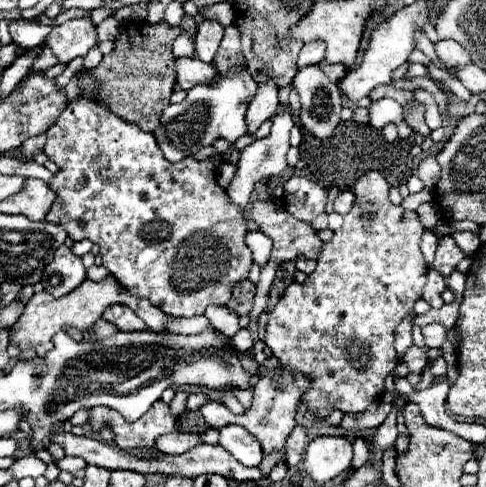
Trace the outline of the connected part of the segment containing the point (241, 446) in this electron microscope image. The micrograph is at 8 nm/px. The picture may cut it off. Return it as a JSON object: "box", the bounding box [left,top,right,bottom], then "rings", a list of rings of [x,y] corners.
{"box":[220,426,262,466],"rings":[[[224,426],[220,428],[220,446],[224,446],[240,464],[244,466],[258,466],[262,460],[262,446],[260,442],[248,434],[242,426]]]}

